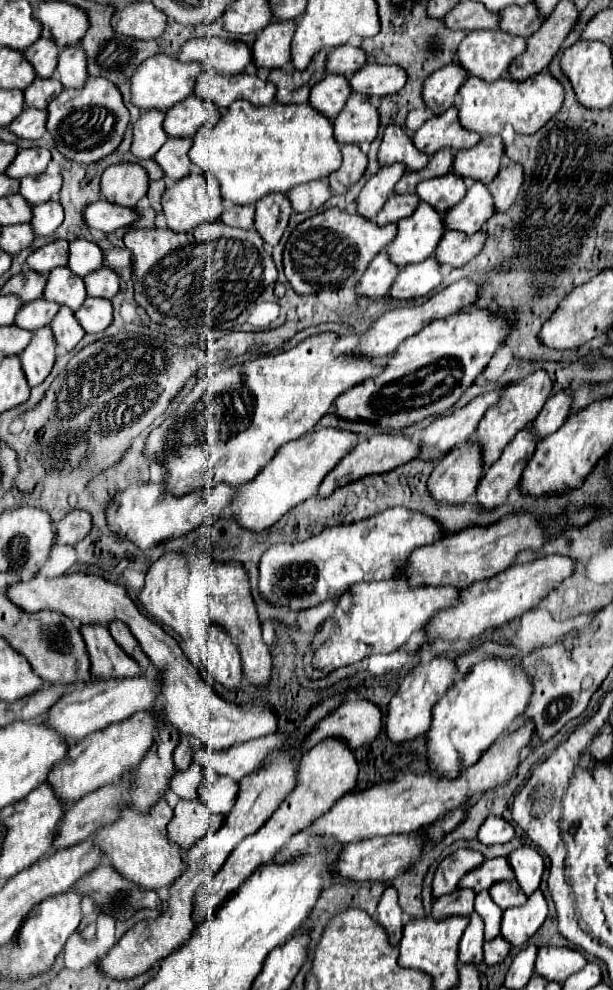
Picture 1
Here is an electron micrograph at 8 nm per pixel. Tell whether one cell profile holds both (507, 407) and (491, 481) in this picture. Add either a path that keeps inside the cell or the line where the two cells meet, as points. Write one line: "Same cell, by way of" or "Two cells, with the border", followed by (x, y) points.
Two cells, with the border (486, 466), (494, 465), (494, 462), (501, 458), (502, 452), (512, 441), (512, 438), (520, 430), (530, 425)

